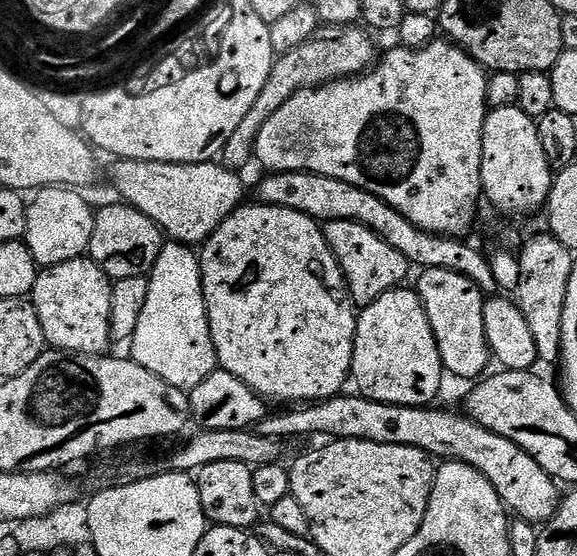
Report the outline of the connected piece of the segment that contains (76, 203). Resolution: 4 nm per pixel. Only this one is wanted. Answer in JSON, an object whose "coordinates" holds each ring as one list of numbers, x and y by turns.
{"coordinates":[[44,186,30,199,27,208,29,228,25,241,29,252,33,252,33,260,39,267,65,264,74,258,84,257,90,251,95,210,79,194,82,193,75,188]]}

